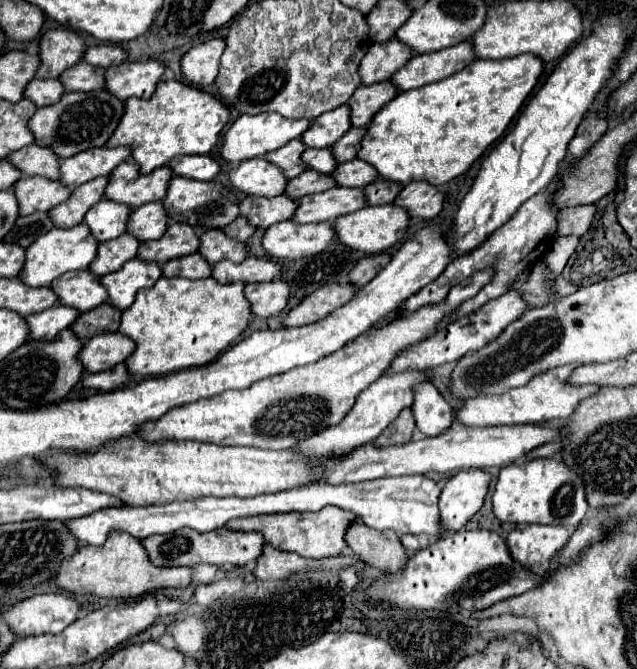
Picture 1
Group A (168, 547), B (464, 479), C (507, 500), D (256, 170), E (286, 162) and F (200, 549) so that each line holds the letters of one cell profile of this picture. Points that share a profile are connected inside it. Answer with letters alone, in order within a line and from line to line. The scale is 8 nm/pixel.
A F
B
C
D
E

